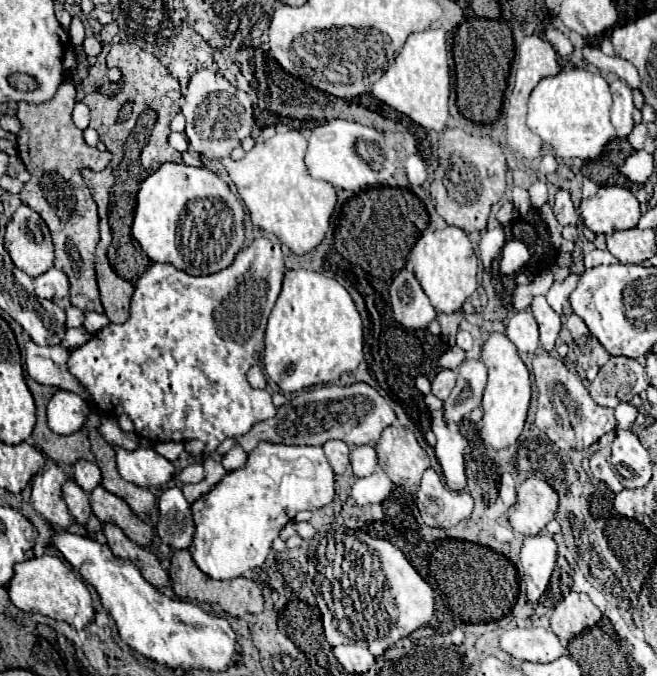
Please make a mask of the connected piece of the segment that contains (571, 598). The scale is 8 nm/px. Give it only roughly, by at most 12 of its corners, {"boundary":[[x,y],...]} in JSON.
{"boundary":[[583,593],[565,595],[551,629],[569,641],[601,619]]}

